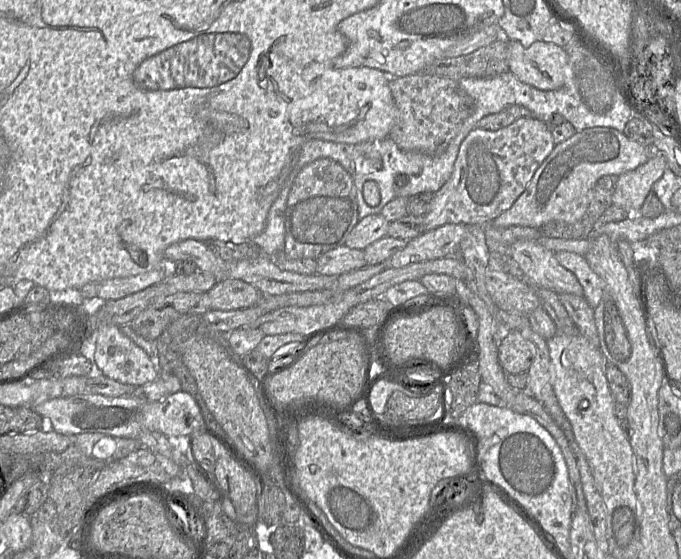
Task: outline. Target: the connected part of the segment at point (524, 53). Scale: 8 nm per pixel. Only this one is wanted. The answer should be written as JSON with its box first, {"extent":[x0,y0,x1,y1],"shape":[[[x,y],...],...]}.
{"extent":[508,40,569,91],"shape":[[[513,40],[508,44],[509,69],[520,81],[544,91],[564,86],[569,57],[563,47],[542,40],[529,47]]]}

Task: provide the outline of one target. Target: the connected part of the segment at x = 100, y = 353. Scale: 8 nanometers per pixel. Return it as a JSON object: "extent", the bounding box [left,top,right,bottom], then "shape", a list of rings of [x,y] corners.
{"extent":[95,323,158,386],"shape":[[[95,323],[95,372],[130,386],[141,386],[158,378],[158,368],[148,354],[115,325]]]}

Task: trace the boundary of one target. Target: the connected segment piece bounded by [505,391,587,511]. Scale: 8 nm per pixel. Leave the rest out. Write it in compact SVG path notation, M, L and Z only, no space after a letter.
M528 391L518 392L512 399L512 404L507 404L505 407L534 418L555 439L563 453L569 472L570 482L574 488L575 509L578 511L587 511L586 499L576 459L564 431L557 425L543 405L539 403Z

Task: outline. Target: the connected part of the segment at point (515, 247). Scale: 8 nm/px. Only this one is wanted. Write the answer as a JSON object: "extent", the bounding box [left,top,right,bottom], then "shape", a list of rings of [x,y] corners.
{"extent":[509,240,583,297],"shape":[[[517,240],[509,247],[509,256],[514,260],[523,275],[535,286],[549,289],[559,294],[573,294],[583,297],[583,287],[576,276],[563,267],[554,256],[554,253],[546,249],[536,240]]]}

